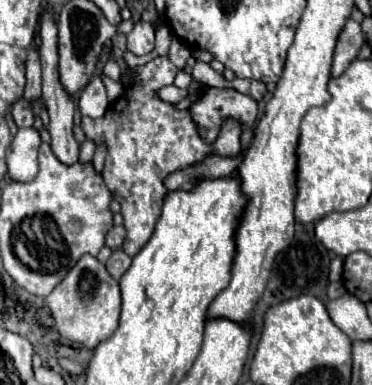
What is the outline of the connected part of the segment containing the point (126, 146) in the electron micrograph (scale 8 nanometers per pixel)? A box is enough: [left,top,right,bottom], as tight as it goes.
[82,57,242,257]

